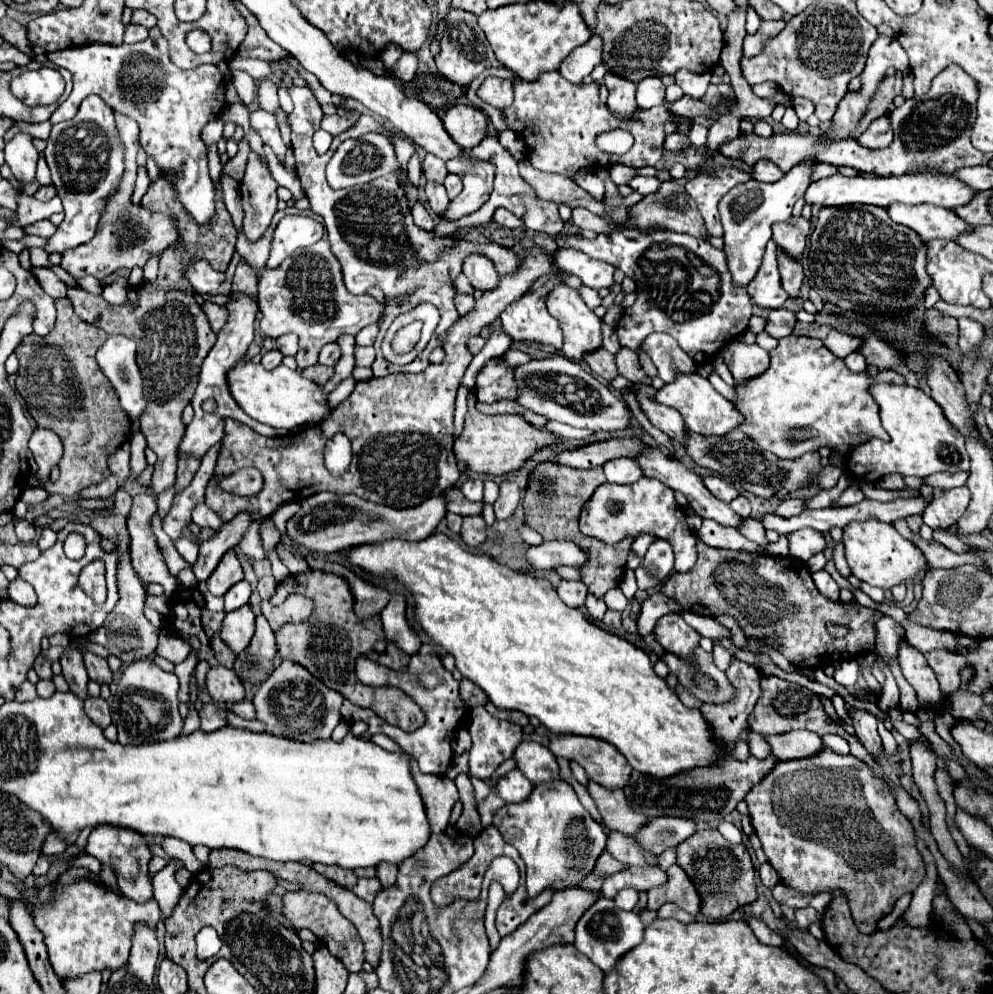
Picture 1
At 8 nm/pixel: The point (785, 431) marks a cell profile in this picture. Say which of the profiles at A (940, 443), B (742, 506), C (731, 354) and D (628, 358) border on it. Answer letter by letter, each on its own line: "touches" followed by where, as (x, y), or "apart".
A: touches (880, 422)
B: apart
C: touches (758, 375)
D: apart

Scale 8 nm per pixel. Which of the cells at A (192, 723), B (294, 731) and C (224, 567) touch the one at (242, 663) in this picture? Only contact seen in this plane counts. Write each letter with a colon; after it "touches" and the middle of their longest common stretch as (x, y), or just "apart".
A: apart
B: touches (268, 674)
C: apart

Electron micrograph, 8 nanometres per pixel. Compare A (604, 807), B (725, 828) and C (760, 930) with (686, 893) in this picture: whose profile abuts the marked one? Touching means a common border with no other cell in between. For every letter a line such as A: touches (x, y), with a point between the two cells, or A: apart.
A: apart
B: apart
C: apart

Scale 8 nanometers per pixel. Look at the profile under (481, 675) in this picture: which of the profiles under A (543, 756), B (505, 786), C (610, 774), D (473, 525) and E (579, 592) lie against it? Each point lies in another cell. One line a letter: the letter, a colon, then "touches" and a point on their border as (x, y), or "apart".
A: apart
B: apart
C: touches (605, 741)
D: touches (460, 541)
E: touches (565, 603)

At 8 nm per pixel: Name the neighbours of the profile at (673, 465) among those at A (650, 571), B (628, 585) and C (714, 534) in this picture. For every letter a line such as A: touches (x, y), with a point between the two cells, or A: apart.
A: apart
B: apart
C: touches (719, 522)

